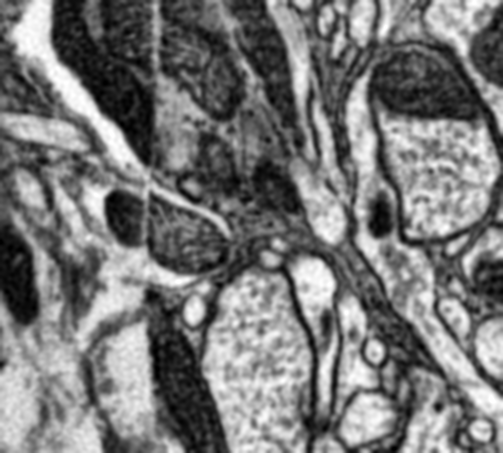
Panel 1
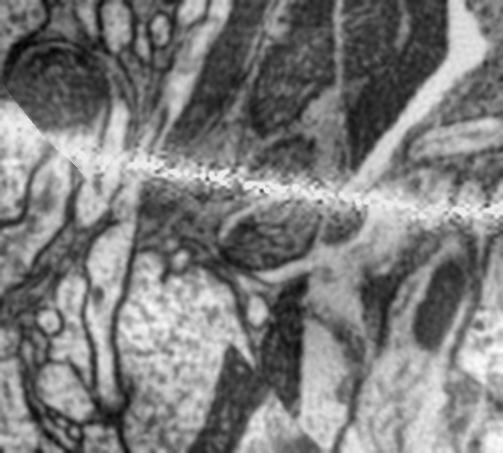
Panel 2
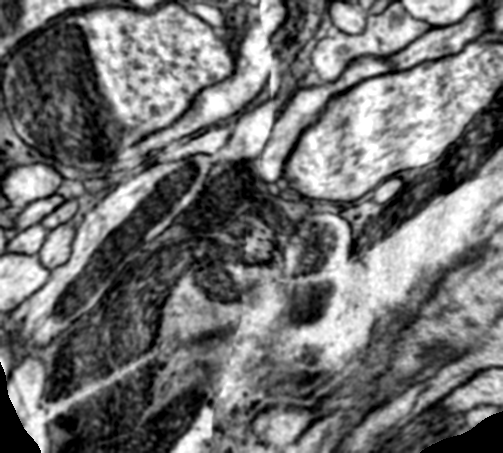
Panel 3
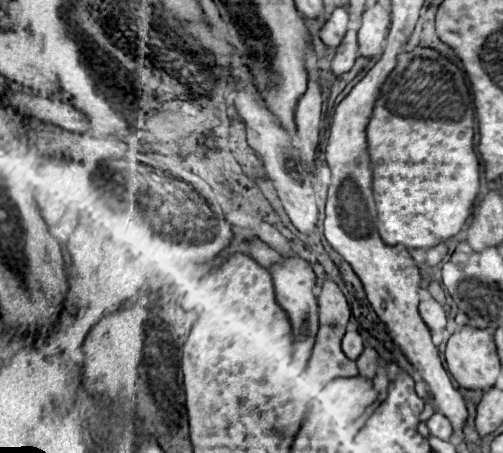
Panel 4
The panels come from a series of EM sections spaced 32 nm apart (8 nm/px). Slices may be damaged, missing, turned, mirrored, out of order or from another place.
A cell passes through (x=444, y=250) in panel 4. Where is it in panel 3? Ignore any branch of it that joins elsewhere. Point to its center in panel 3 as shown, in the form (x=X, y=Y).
(x=213, y=16)

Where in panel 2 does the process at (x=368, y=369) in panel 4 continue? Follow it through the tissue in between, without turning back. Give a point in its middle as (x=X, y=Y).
(x=34, y=335)

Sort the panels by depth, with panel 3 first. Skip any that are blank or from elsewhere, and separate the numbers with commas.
3, 2, 1, 4

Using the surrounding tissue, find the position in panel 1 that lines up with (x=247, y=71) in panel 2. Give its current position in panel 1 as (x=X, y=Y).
(x=246, y=57)

